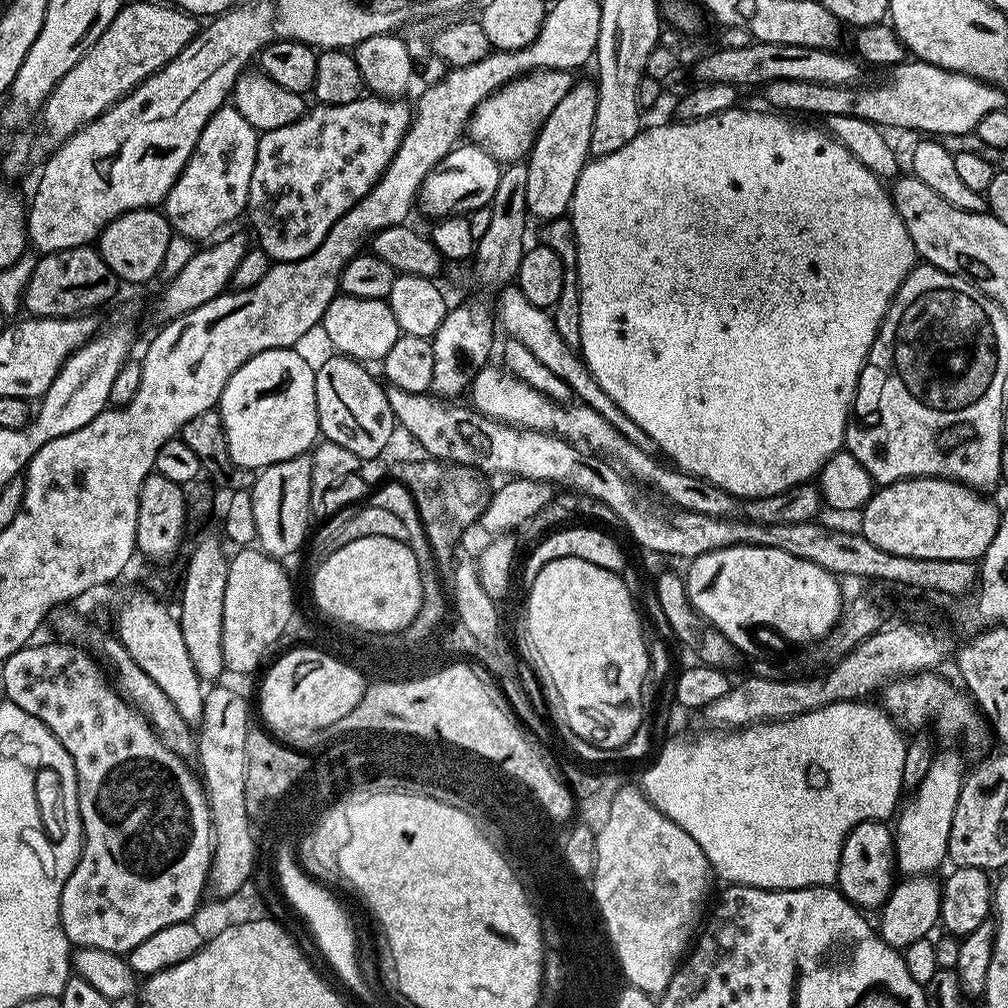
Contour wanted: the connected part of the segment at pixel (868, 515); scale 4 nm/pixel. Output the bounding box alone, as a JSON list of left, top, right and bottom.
[859,476,1002,562]

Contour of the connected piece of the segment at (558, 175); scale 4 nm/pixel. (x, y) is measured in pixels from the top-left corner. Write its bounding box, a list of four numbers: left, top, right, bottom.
[526,79,595,222]

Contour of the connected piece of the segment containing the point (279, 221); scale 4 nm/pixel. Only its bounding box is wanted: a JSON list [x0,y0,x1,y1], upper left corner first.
[246,94,414,262]

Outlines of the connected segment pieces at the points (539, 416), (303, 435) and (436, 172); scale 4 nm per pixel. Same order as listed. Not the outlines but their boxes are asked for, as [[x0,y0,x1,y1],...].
[[470,367,822,524],[218,347,320,470],[418,142,502,218]]

